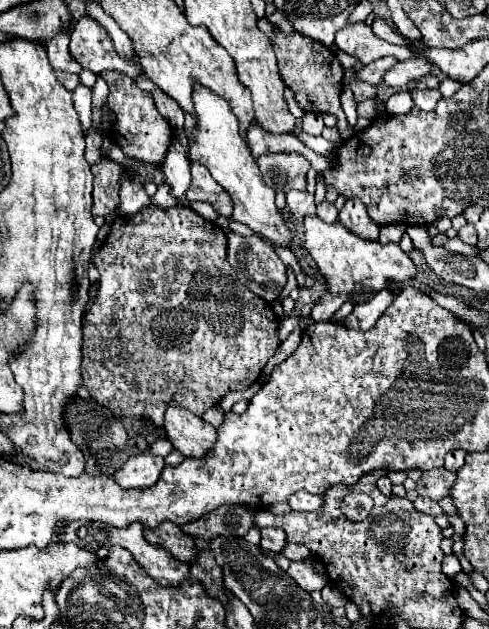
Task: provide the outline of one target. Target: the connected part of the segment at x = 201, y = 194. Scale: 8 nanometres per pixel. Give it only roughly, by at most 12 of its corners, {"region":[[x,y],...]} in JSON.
{"region":[[192,164],[190,202],[208,202],[218,216],[232,216],[230,194],[206,166]]}

